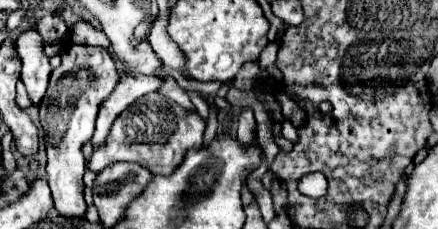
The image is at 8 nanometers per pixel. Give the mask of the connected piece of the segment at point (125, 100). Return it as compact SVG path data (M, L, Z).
M122 72L116 90L106 100L102 100L102 104L100 104L98 118L96 118L96 132L92 136L94 148L100 146L100 142L106 140L112 122L116 120L116 116L122 110L128 108L128 104L132 104L136 98L140 98L148 92L156 92L160 86L162 86L160 76L144 76L144 74Z

